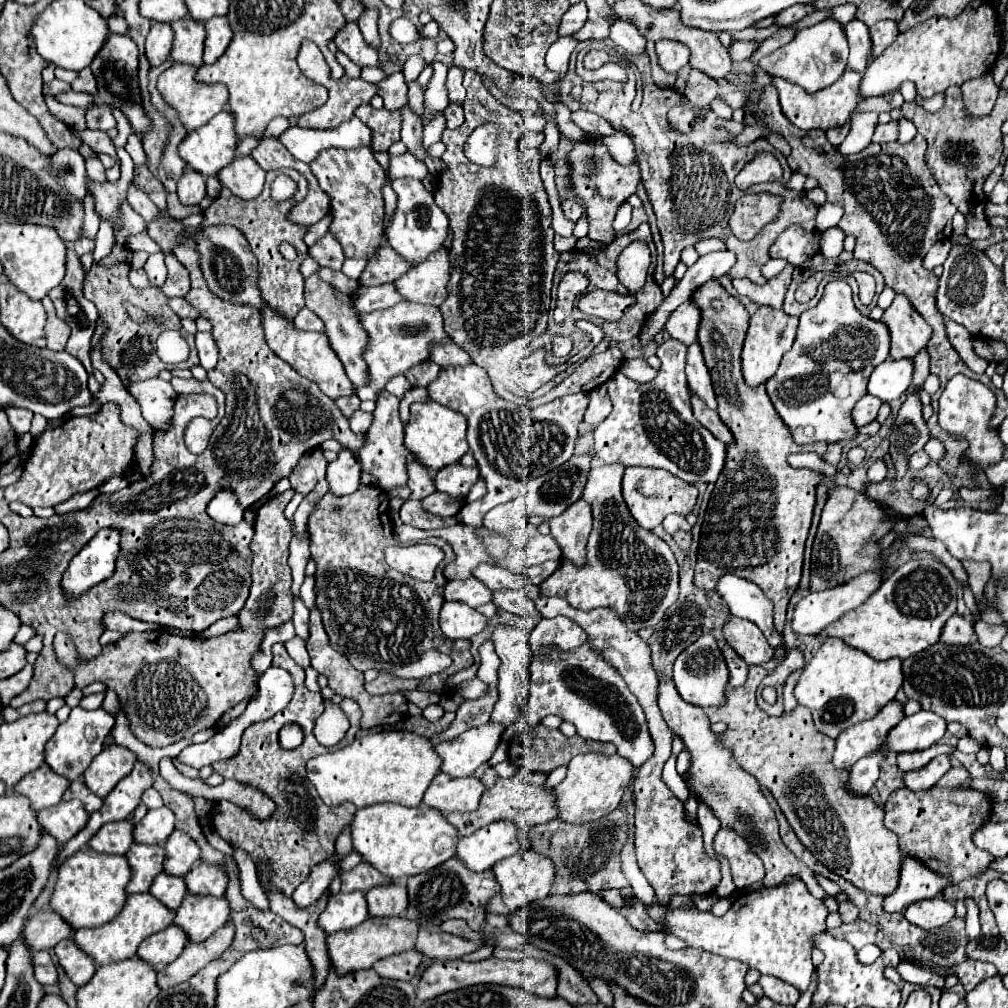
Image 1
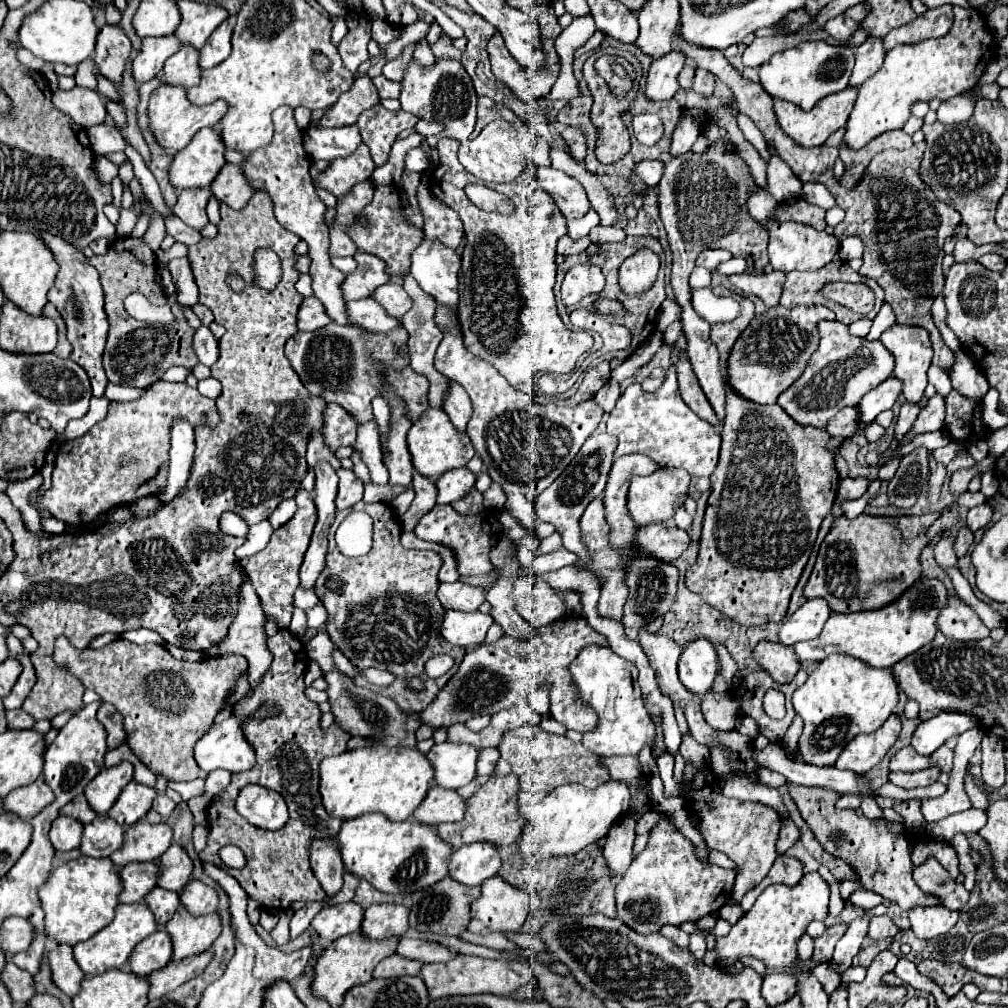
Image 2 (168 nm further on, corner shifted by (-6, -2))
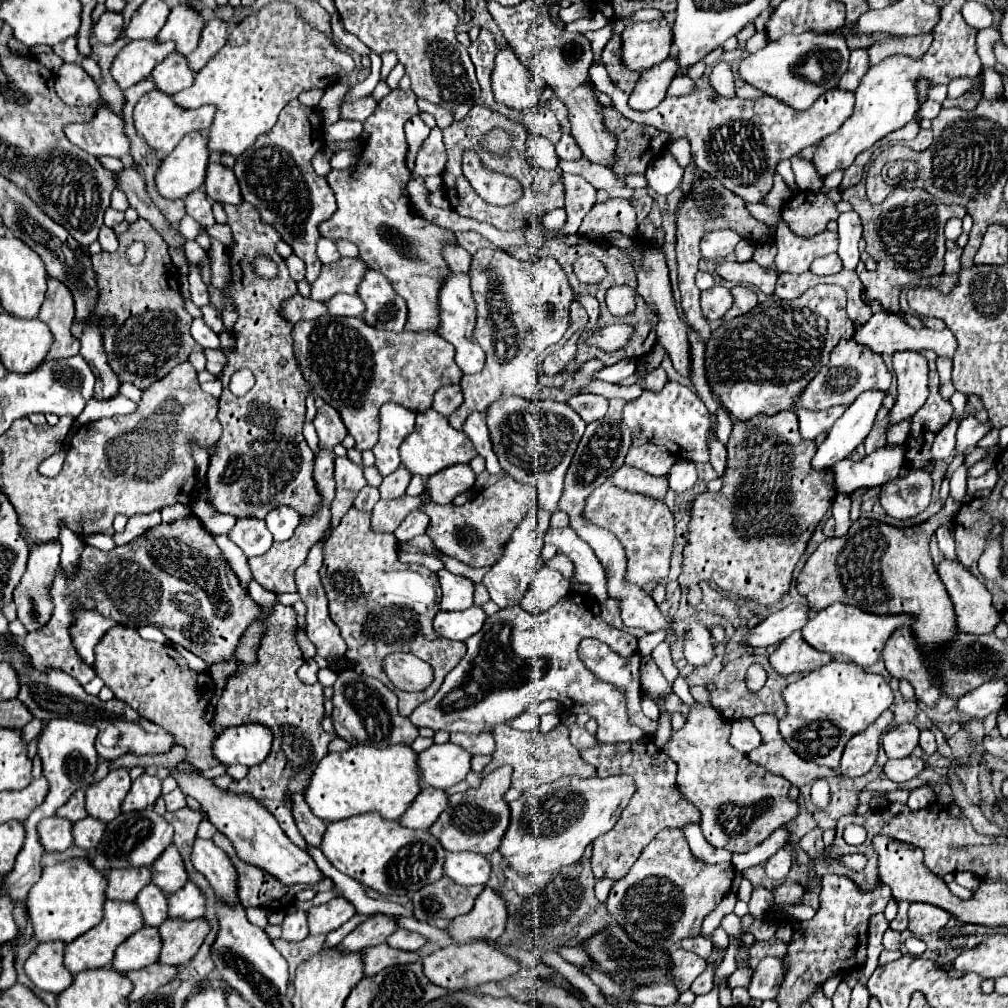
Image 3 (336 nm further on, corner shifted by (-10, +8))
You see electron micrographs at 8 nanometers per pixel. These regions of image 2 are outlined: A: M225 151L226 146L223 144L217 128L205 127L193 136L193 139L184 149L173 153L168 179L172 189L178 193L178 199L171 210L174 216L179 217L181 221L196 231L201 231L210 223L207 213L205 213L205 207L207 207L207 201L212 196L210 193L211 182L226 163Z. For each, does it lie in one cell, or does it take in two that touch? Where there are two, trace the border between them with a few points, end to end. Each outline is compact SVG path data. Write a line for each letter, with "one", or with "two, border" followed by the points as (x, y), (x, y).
A: two, border (209, 187), (184, 188), (178, 193)

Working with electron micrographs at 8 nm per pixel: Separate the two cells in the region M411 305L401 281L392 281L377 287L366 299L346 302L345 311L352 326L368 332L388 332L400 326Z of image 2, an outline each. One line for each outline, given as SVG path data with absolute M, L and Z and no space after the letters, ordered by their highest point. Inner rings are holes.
M392 281L380 285L373 291L372 298L385 309L390 317L394 317L397 321L401 321L412 305L412 299L405 291L401 281Z
M372 296L346 302L345 311L352 326L368 332L388 332L400 326Z

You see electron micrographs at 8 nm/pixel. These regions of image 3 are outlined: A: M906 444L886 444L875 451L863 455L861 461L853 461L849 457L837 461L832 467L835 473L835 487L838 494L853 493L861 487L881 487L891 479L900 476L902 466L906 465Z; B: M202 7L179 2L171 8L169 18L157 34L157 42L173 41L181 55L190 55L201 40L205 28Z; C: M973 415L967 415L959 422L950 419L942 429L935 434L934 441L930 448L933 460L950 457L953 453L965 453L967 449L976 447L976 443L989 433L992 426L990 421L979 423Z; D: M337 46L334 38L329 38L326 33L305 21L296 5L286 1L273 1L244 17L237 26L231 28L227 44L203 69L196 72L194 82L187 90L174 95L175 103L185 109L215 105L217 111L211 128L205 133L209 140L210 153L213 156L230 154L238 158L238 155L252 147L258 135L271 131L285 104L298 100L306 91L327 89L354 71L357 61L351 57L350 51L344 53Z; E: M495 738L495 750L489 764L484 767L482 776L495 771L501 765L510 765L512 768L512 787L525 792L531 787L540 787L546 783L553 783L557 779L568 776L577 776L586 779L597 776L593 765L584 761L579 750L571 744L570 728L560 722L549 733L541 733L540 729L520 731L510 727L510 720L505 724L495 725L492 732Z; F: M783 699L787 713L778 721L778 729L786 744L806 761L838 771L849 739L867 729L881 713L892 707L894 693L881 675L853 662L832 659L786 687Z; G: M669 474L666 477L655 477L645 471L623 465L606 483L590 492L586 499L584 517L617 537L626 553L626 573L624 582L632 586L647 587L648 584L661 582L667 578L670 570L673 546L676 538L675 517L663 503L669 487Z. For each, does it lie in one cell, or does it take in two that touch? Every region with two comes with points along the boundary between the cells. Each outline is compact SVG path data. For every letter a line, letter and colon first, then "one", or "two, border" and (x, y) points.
A: one
B: one
C: two, border (958, 422), (955, 431), (955, 442), (953, 444), (955, 452)
D: one
E: one
F: one
G: two, border (611, 479), (616, 486), (622, 489), (631, 490), (662, 501)

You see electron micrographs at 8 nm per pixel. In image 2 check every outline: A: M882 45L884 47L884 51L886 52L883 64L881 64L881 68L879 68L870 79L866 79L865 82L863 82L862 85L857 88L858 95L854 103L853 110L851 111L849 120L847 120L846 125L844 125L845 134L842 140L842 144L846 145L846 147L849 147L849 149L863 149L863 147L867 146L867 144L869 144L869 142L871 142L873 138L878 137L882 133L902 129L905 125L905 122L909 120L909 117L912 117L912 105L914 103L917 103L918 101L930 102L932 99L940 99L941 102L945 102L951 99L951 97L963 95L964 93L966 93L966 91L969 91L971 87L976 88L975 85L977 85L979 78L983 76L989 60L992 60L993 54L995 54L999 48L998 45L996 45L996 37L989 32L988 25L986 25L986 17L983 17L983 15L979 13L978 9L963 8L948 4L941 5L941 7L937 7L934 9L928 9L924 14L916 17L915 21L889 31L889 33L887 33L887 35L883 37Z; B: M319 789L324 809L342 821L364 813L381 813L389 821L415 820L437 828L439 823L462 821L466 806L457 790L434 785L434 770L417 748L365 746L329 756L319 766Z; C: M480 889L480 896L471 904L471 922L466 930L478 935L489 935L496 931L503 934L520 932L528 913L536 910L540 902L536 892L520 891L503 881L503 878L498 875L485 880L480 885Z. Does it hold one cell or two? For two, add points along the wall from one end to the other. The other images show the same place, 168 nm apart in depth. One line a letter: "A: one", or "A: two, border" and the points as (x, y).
A: two, border (954, 6), (951, 10), (952, 24), (944, 35), (914, 44), (898, 44), (886, 52)
B: two, border (433, 783), (412, 812), (411, 816), (413, 818)
C: one

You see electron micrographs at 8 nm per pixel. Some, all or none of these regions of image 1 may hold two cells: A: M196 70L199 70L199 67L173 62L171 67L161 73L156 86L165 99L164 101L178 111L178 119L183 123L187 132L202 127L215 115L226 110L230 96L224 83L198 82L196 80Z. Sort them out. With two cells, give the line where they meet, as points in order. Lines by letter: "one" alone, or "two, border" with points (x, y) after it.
A: one

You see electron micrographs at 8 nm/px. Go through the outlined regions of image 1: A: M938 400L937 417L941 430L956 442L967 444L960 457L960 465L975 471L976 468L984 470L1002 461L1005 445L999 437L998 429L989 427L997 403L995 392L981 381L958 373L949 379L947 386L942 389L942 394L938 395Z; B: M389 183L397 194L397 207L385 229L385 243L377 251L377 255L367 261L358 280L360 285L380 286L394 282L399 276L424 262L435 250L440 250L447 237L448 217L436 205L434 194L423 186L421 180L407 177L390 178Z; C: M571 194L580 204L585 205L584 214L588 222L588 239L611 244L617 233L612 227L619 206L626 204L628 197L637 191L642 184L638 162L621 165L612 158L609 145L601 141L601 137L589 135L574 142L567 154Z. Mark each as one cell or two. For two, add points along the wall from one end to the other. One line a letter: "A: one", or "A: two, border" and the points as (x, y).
A: one
B: two, border (385, 243), (391, 246), (413, 268)
C: one

